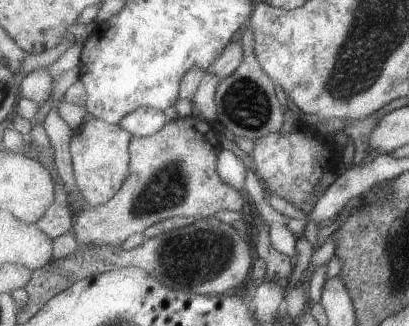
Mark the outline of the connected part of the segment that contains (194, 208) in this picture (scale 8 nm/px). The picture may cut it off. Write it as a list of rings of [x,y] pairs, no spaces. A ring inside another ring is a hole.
[[[178,116],[155,134],[146,137],[134,136],[130,146],[132,171],[123,188],[108,203],[98,207],[91,206],[87,211],[75,215],[74,235],[79,244],[120,247],[129,236],[144,233],[149,227],[165,219],[193,217],[196,220],[213,217],[223,210],[241,213],[245,208],[243,194],[227,184],[218,171],[218,158],[223,150],[218,134],[219,131],[206,119]]]

